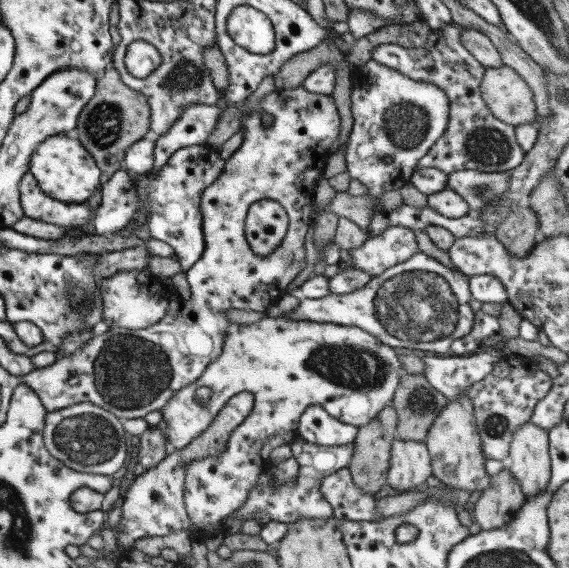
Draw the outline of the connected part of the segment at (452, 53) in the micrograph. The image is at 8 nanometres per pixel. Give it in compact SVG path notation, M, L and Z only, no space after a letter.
M448 25L440 31L430 31L422 47L402 47L402 45L378 45L372 49L372 59L392 67L400 75L412 79L414 83L426 83L436 87L448 101L446 131L428 149L428 153L416 163L414 171L438 169L446 175L454 171L486 171L498 173L520 165L522 149L516 143L514 127L500 123L482 101L482 77L484 67L466 51L462 45L462 31L458 25Z

